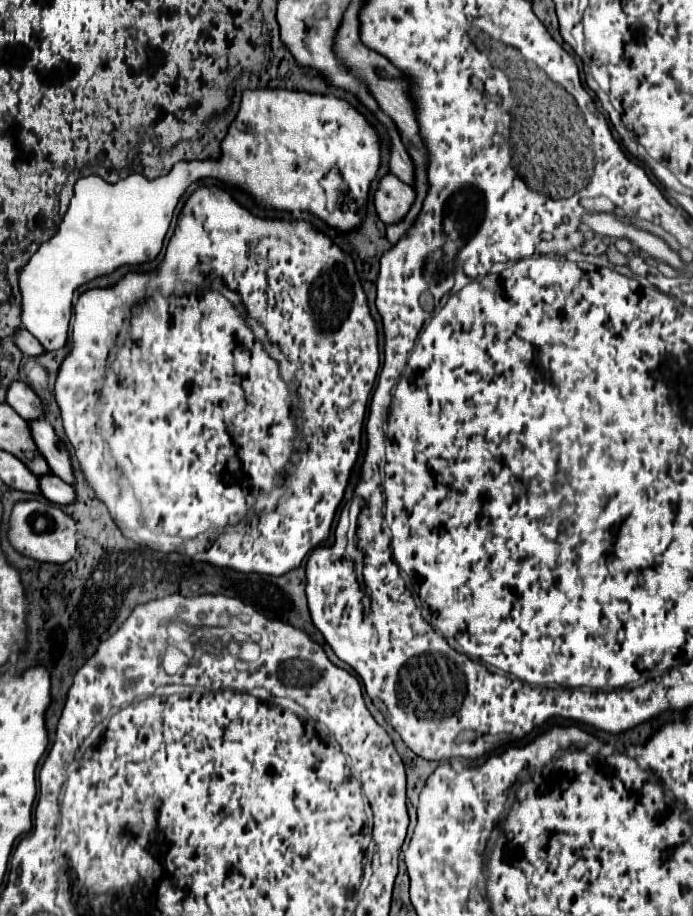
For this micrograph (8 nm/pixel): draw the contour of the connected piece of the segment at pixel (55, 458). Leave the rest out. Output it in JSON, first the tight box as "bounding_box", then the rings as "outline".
{"bounding_box":[29,420,75,486],"outline":[[[33,420],[29,422],[33,440],[39,448],[39,452],[45,456],[45,460],[51,464],[51,470],[55,476],[65,480],[67,484],[75,486],[75,474],[71,468],[71,456],[67,452],[67,446],[59,440],[53,426],[47,420]]]}

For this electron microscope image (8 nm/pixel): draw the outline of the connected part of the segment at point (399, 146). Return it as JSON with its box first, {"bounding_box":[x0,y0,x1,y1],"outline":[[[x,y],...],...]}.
{"bounding_box":[383,122,415,186],"outline":[[[383,122],[387,128],[389,128],[389,136],[391,136],[391,172],[397,174],[397,178],[405,180],[405,184],[413,186],[415,182],[415,174],[413,174],[413,164],[411,164],[411,156],[407,154],[405,150],[405,144],[401,142],[399,134],[397,134],[397,128],[395,124],[389,124],[389,122]]]}

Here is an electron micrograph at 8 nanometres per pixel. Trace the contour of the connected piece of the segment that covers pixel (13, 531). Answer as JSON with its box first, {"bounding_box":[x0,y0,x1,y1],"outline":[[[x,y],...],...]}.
{"bounding_box":[9,500,77,564],"outline":[[[29,500],[15,504],[11,512],[9,522],[9,540],[11,544],[25,556],[41,560],[41,562],[53,562],[63,564],[71,560],[77,548],[77,526],[75,520],[65,514],[59,506],[43,500]]]}

